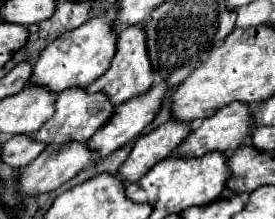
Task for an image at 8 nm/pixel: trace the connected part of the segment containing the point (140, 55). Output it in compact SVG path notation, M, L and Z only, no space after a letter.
M134 27L134 29L122 29L122 33L118 33L116 55L112 59L110 69L102 77L98 77L92 85L88 85L86 93L104 93L116 107L132 97L144 95L152 85L154 85L154 75L150 69L150 59L146 57L146 37L142 37L142 27Z

